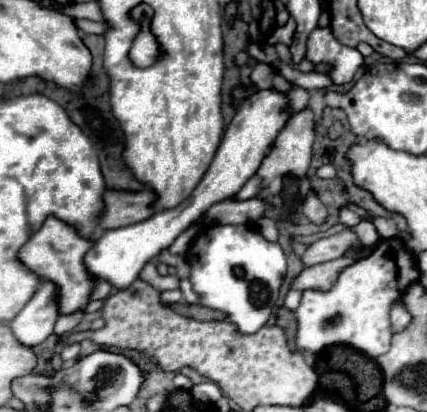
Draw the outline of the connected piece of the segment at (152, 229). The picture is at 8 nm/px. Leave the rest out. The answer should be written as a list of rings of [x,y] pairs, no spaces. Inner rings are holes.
[[[264,89],[248,97],[242,103],[242,107],[236,111],[206,175],[190,193],[190,197],[172,209],[156,211],[148,221],[104,231],[84,257],[84,267],[90,273],[90,277],[94,281],[110,283],[116,291],[128,289],[128,285],[132,285],[132,281],[138,279],[142,267],[150,259],[154,259],[162,249],[168,249],[174,243],[174,239],[190,225],[194,225],[214,203],[224,201],[234,193],[238,193],[240,187],[258,171],[262,159],[266,157],[268,149],[276,141],[278,133],[282,131],[288,119],[288,113],[284,113],[286,103],[288,97],[276,89]]]

